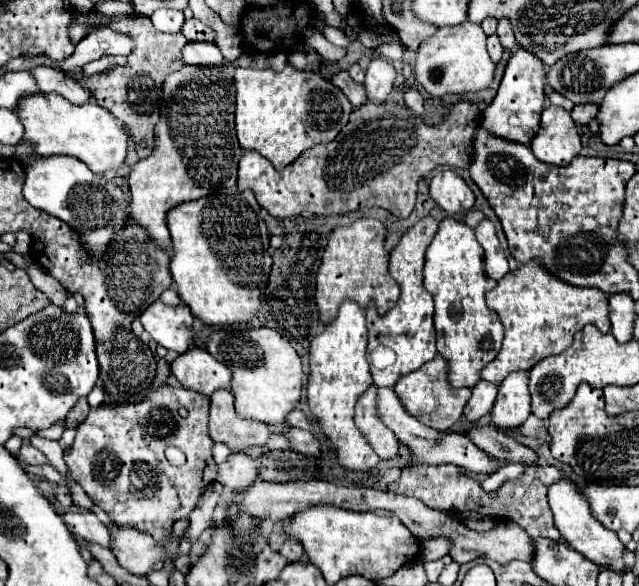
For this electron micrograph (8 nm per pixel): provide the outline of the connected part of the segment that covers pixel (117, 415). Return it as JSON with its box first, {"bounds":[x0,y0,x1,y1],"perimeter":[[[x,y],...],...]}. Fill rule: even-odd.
{"bounds":[64,386,214,540],"perimeter":[[[162,386],[150,398],[140,404],[128,406],[98,406],[88,418],[76,428],[76,440],[68,452],[64,452],[66,466],[72,478],[84,488],[84,492],[98,504],[118,526],[134,526],[156,540],[164,540],[164,532],[172,530],[172,524],[178,518],[186,518],[188,514],[180,506],[180,496],[176,494],[176,486],[172,486],[170,478],[160,470],[160,458],[164,456],[164,448],[178,446],[184,450],[188,458],[188,466],[196,464],[202,468],[214,466],[212,446],[214,442],[208,436],[208,406],[210,400],[202,394],[192,394],[184,388]],[[180,408],[188,410],[188,416],[182,418],[178,414]]]}

